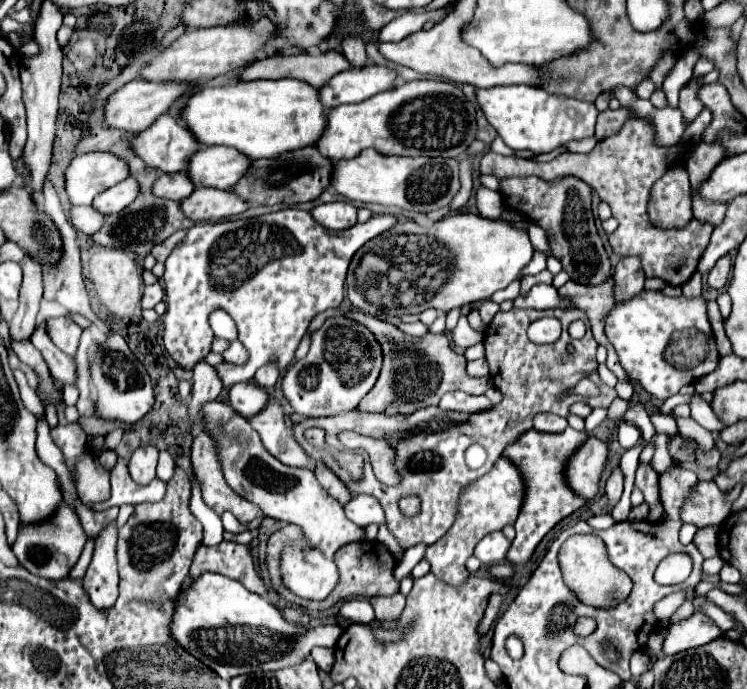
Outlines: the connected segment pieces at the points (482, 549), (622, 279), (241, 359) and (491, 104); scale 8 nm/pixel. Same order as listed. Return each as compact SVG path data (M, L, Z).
M496 531L496 533L486 535L486 537L476 545L474 555L476 555L484 565L490 567L490 565L502 561L502 559L506 557L508 549L510 549L510 541L508 541L500 531Z
M626 257L620 259L614 269L614 281L616 281L616 301L634 297L640 289L644 289L644 271L640 265L640 257Z
M232 341L230 347L228 347L226 353L224 353L224 359L230 361L230 363L240 363L240 365L244 365L244 363L248 361L248 351L244 349L244 345L242 345L240 341Z
M508 85L508 87L476 89L476 101L488 123L512 149L550 153L568 141L594 135L596 113L598 113L594 103L568 99L564 95L550 95L540 87Z

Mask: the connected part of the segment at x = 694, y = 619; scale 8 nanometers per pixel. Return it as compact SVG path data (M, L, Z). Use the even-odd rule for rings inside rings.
M694 613L688 619L668 625L662 651L664 655L676 655L686 649L702 647L716 637L722 637L722 631L716 627L716 623L704 613Z

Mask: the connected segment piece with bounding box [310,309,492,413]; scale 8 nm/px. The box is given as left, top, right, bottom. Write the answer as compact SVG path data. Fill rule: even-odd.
M328 309L328 313L316 315L310 323L310 331L316 331L326 317L336 317L336 315L346 315L350 319L356 319L358 323L366 325L368 329L372 329L372 333L376 335L376 339L380 341L380 345L384 349L384 367L382 367L380 379L374 385L374 389L368 393L368 397L364 397L364 401L360 403L358 409L384 411L384 413L412 413L422 407L438 405L440 397L448 391L460 389L468 395L482 395L488 391L488 387L492 387L490 377L482 377L482 379L470 377L468 379L466 365L454 365L454 359L458 359L458 357L446 357L446 335L444 333L424 335L418 339L418 337L410 337L410 335L398 331L398 327L394 327L392 323L386 323L372 315L366 317L360 311L344 313L338 309Z

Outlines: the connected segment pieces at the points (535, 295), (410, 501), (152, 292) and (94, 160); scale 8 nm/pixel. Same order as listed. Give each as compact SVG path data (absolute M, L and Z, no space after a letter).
M534 285L526 295L518 295L514 301L514 307L532 307L532 309L576 309L574 301L570 297L558 295L558 289L554 285Z
M406 495L398 501L398 509L404 517L414 517L420 511L420 499L416 495Z
M160 283L148 285L144 289L144 297L142 297L142 309L154 309L164 297L164 289L160 287Z
M86 153L72 159L64 173L64 187L72 205L92 205L92 199L128 177L128 167L110 153Z

